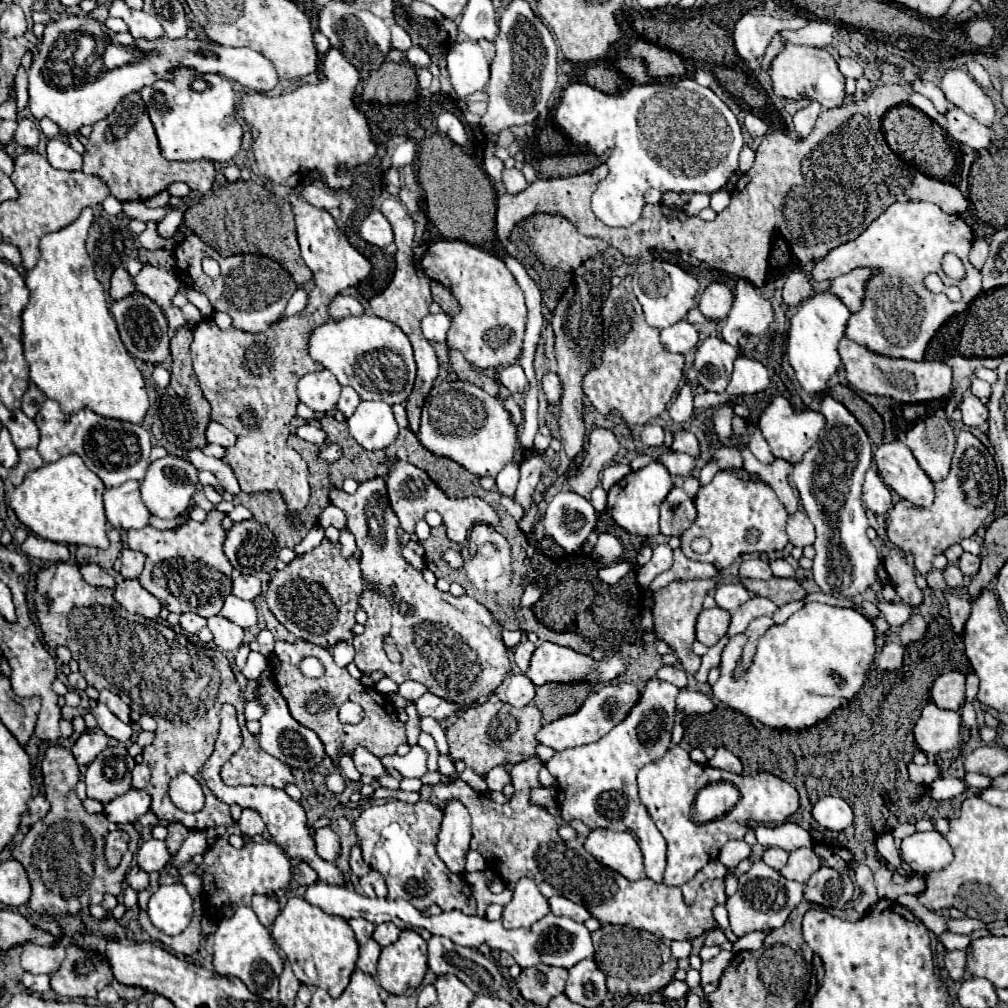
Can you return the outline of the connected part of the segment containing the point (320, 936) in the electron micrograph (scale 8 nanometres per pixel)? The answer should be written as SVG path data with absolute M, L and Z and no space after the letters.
M291 897L273 921L271 939L279 947L281 955L291 963L295 977L303 985L321 987L331 997L339 997L345 991L359 957L359 945L345 919L329 915L301 897Z

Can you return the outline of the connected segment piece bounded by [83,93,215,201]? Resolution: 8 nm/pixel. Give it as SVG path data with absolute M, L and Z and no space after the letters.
M139 93L123 97L117 109L105 121L93 125L89 145L83 153L83 171L103 179L111 195L119 201L147 201L149 197L165 191L175 181L183 181L193 191L205 193L215 181L215 169L211 161L181 163L161 157L153 123Z

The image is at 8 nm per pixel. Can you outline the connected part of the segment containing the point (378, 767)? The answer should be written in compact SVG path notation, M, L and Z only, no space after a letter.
M357 747L353 751L353 761L355 761L355 767L359 769L361 775L369 775L371 779L375 779L381 787L385 789L391 789L391 791L399 791L399 781L395 777L391 777L385 769L385 765L381 763L379 757L375 757L373 753L369 753L367 749L363 747Z

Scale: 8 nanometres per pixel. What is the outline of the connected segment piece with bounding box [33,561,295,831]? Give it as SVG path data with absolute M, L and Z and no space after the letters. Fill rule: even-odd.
M59 561L41 569L35 575L33 601L37 607L37 619L43 631L43 639L51 649L55 649L57 645L69 647L73 659L79 663L81 675L91 687L95 687L97 691L109 689L119 695L127 693L133 703L143 707L143 711L157 721L155 739L143 749L143 763L147 763L153 773L147 791L153 799L151 811L157 817L177 821L191 831L217 825L231 827L233 819L229 813L229 805L217 801L205 785L205 779L201 777L201 767L211 757L214 749L219 711L225 703L217 699L227 699L227 703L237 709L237 719L243 731L241 749L233 753L231 759L223 765L223 781L227 785L271 785L277 789L283 789L285 785L295 781L291 775L291 767L265 753L259 747L255 735L247 731L243 717L245 701L241 697L233 669L221 651L211 649L203 643L193 643L187 639L187 635L177 633L173 627L167 627L159 621L151 621L139 615L131 617L113 599L113 589L87 585L79 573L79 567L71 563ZM179 773L189 773L201 783L205 793L205 807L199 813L179 811L171 803L167 787L169 781Z

